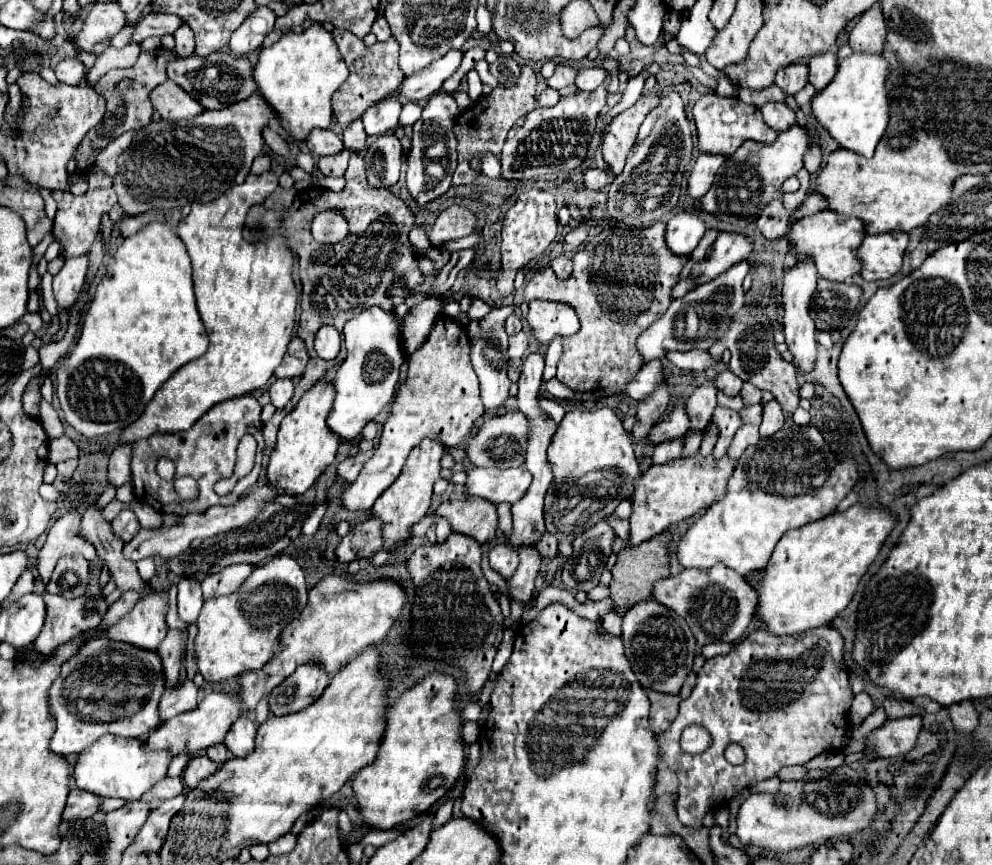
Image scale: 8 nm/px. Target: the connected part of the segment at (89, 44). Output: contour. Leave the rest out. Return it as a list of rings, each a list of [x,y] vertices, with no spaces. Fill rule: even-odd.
[[[117,1],[95,3],[83,19],[81,31],[69,41],[81,51],[93,51],[99,55],[109,47],[109,37],[125,27],[125,15],[119,11]]]

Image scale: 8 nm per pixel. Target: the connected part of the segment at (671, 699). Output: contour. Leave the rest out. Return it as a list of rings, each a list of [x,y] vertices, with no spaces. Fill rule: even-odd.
[[[647,689],[647,697],[651,701],[649,729],[653,731],[653,735],[661,735],[671,727],[673,719],[677,717],[681,697],[679,695],[661,695],[651,689]]]

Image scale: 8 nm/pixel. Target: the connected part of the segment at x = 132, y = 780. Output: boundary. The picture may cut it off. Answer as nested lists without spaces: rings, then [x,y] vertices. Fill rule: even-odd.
[[[103,735],[87,751],[79,753],[73,767],[75,785],[83,791],[91,791],[99,797],[121,797],[139,799],[157,781],[167,775],[171,755],[167,751],[147,751],[139,739],[123,739],[115,735]]]

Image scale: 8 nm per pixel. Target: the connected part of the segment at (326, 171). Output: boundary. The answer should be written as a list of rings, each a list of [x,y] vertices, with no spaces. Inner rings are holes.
[[[343,149],[339,155],[329,155],[329,157],[321,157],[317,161],[317,169],[325,175],[325,177],[343,177],[349,157],[353,155],[353,151]]]

